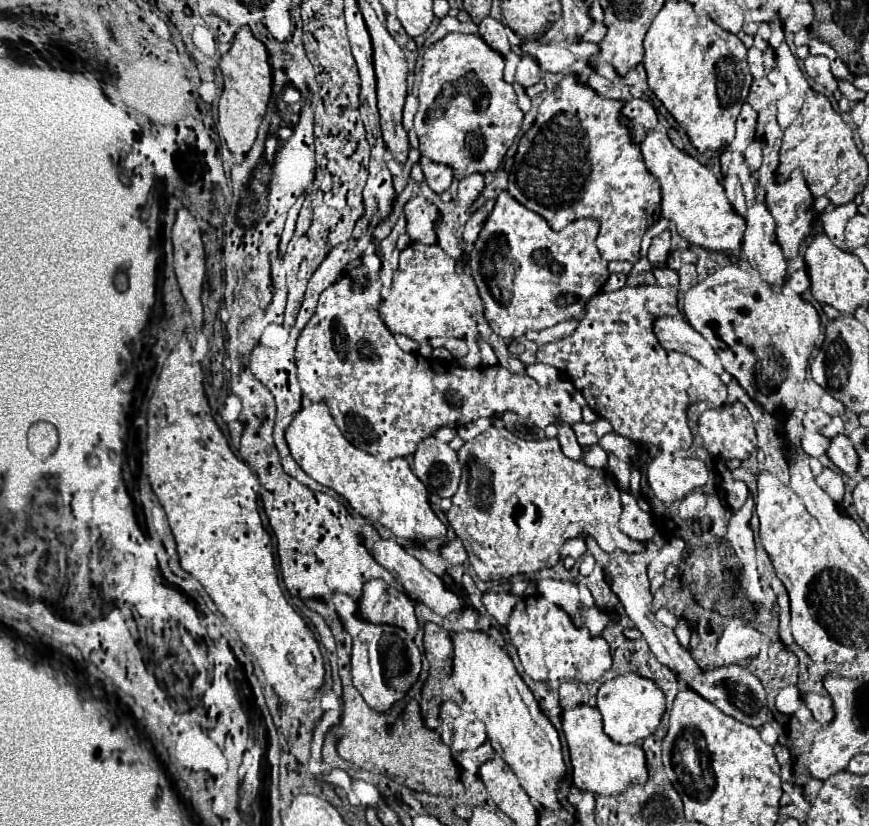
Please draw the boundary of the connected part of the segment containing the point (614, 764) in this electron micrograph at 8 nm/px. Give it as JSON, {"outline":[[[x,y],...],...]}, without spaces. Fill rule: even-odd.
{"outline":[[[579,703],[569,709],[561,709],[561,727],[569,745],[569,757],[573,767],[573,785],[593,795],[619,795],[629,783],[643,783],[647,771],[643,765],[643,751],[639,745],[613,743],[601,729],[601,713],[593,705]]]}

